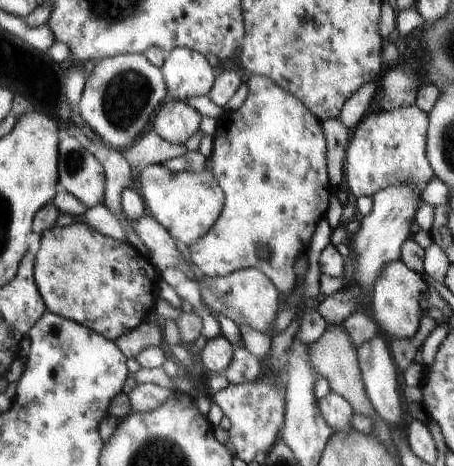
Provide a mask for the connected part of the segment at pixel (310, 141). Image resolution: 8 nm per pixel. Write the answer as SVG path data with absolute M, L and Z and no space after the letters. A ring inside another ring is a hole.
M252 75L247 84L248 97L242 107L217 120L210 171L224 193L224 208L210 231L189 246L190 259L208 277L225 277L245 268L258 269L279 293L286 295L298 287L295 262L309 250L316 227L329 209L333 190L329 183L327 142L321 123L294 95L260 75Z

